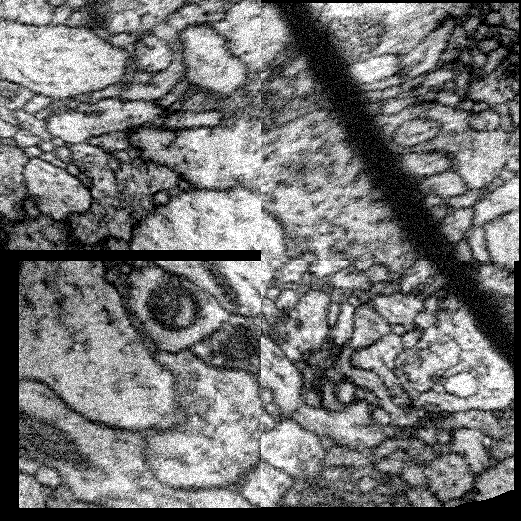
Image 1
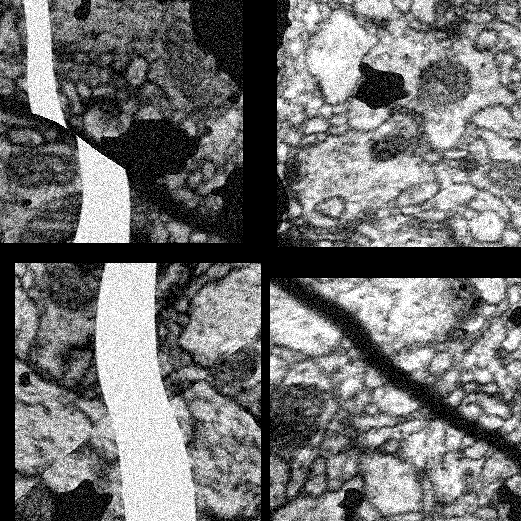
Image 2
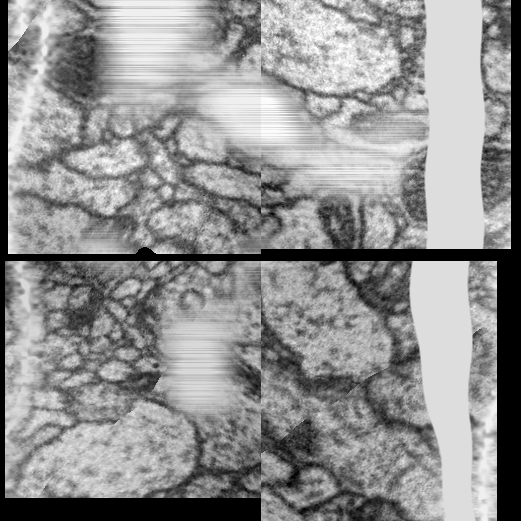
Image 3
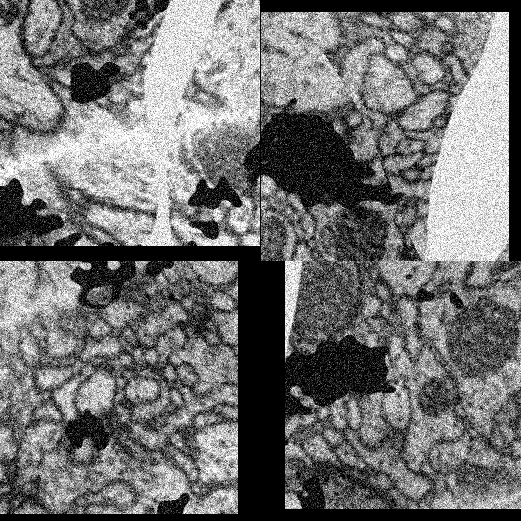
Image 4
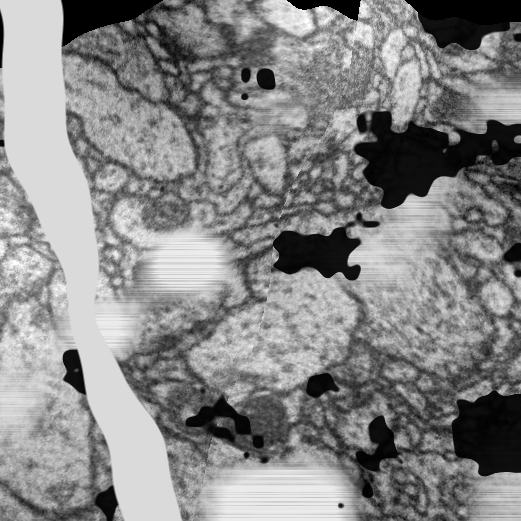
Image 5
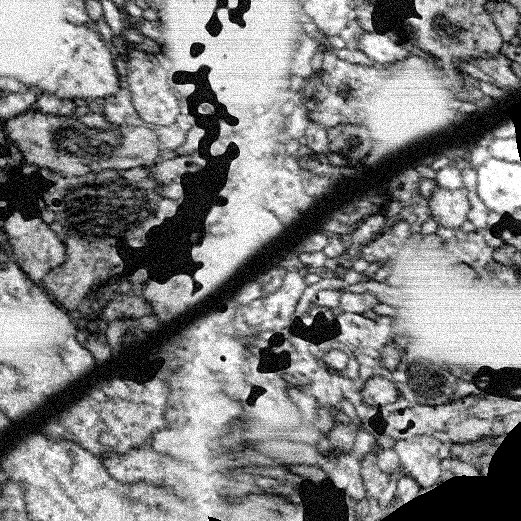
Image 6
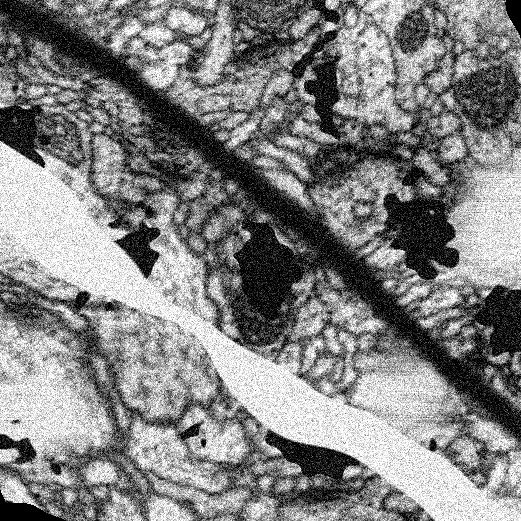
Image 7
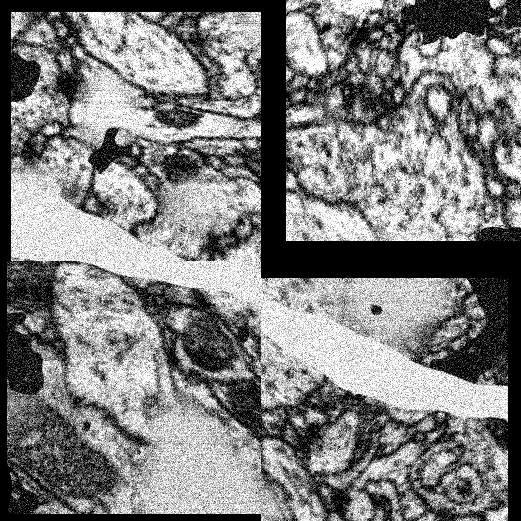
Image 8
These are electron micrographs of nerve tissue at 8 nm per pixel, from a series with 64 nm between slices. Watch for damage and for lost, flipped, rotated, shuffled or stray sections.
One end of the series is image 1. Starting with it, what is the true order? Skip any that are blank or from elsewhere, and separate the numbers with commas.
1, 8, 5, 6, 2, 3, 4, 7

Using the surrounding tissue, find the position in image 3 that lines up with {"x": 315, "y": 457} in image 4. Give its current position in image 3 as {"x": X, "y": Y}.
{"x": 120, "y": 380}

